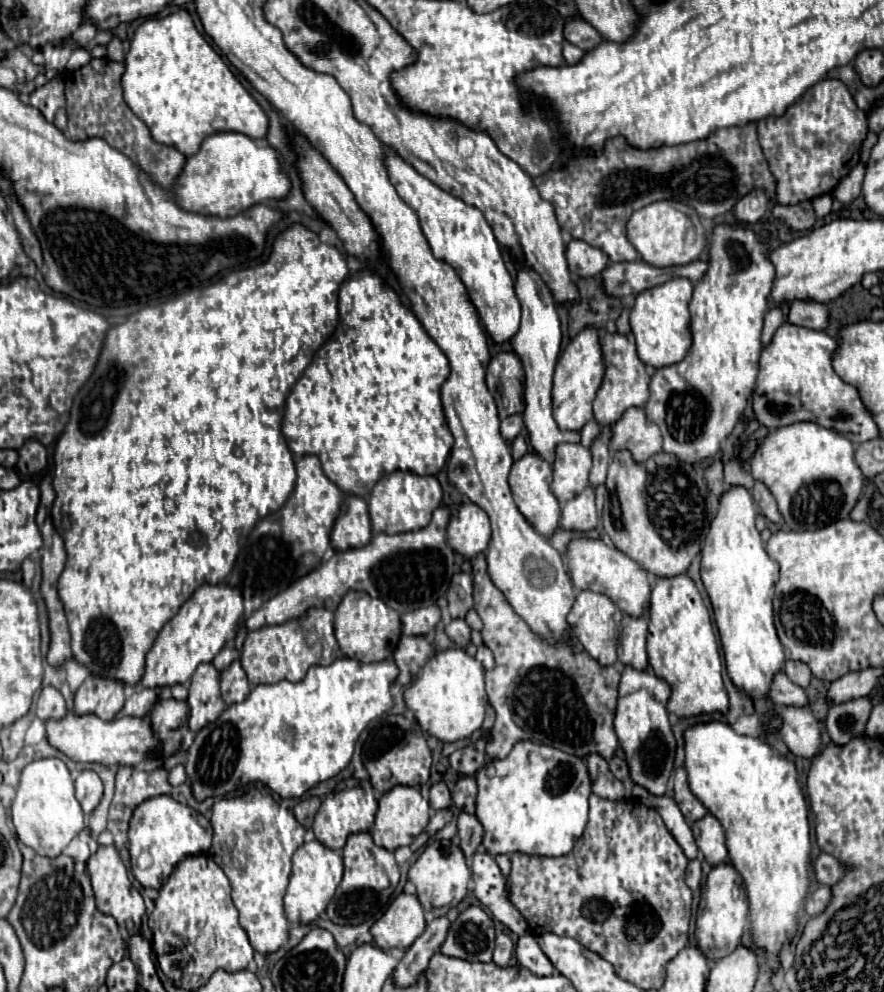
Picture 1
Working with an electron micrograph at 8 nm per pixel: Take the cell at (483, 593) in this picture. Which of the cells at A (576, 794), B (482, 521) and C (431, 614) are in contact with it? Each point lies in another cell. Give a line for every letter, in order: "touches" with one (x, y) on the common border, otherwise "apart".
A: touches (541, 743)
B: touches (476, 555)
C: apart

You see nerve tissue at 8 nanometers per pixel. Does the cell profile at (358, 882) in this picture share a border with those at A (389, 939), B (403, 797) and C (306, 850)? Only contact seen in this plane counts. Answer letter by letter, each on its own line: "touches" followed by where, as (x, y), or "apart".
A: touches (384, 911)
B: touches (382, 847)
C: touches (332, 897)

